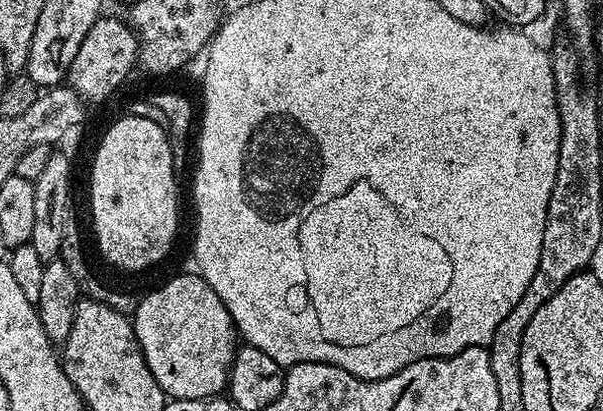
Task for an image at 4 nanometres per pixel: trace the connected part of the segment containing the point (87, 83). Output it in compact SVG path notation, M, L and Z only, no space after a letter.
M99 17L93 28L89 28L89 36L81 40L81 48L77 56L73 56L71 65L69 85L88 103L105 101L130 76L131 69L139 62L138 34L124 19L122 22L119 18L107 17Z

